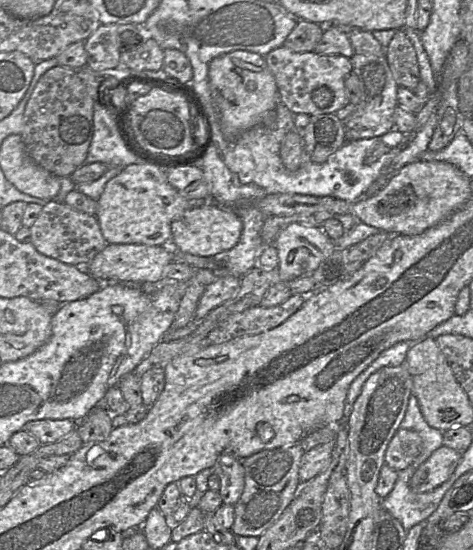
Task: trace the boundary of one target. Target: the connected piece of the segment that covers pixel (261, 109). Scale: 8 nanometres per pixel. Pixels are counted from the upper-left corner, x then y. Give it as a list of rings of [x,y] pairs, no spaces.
[[[236,50],[218,56],[209,63],[208,76],[212,98],[220,113],[221,132],[228,141],[260,124],[279,101],[275,78],[265,58],[257,53]]]

